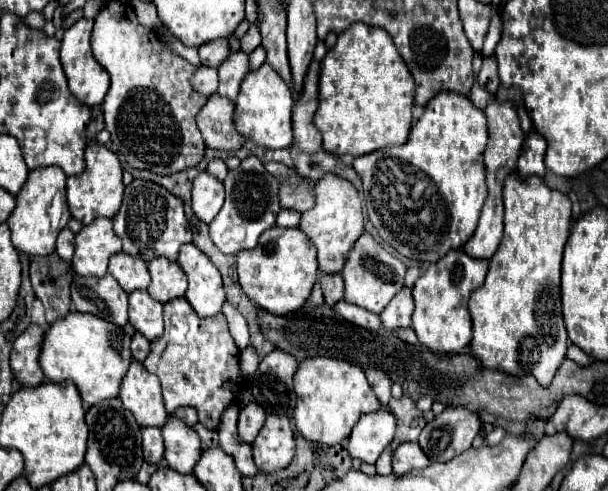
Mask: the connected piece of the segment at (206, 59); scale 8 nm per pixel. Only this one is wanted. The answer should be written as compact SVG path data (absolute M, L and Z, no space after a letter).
M216 39L216 41L200 45L198 51L200 51L202 65L220 67L224 63L224 59L230 55L230 43L228 43L228 39Z

